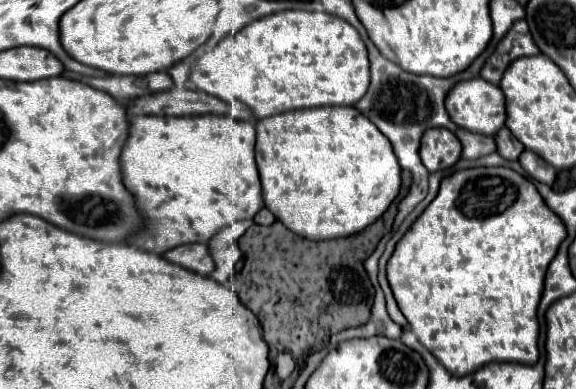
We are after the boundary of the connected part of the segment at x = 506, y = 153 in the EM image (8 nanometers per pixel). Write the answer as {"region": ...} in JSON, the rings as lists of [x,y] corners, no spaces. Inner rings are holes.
{"region":[[[502,128],[496,134],[496,144],[498,144],[498,154],[504,156],[506,160],[518,160],[518,156],[524,152],[524,144],[516,140],[516,150],[514,150],[514,136],[508,128]]]}

